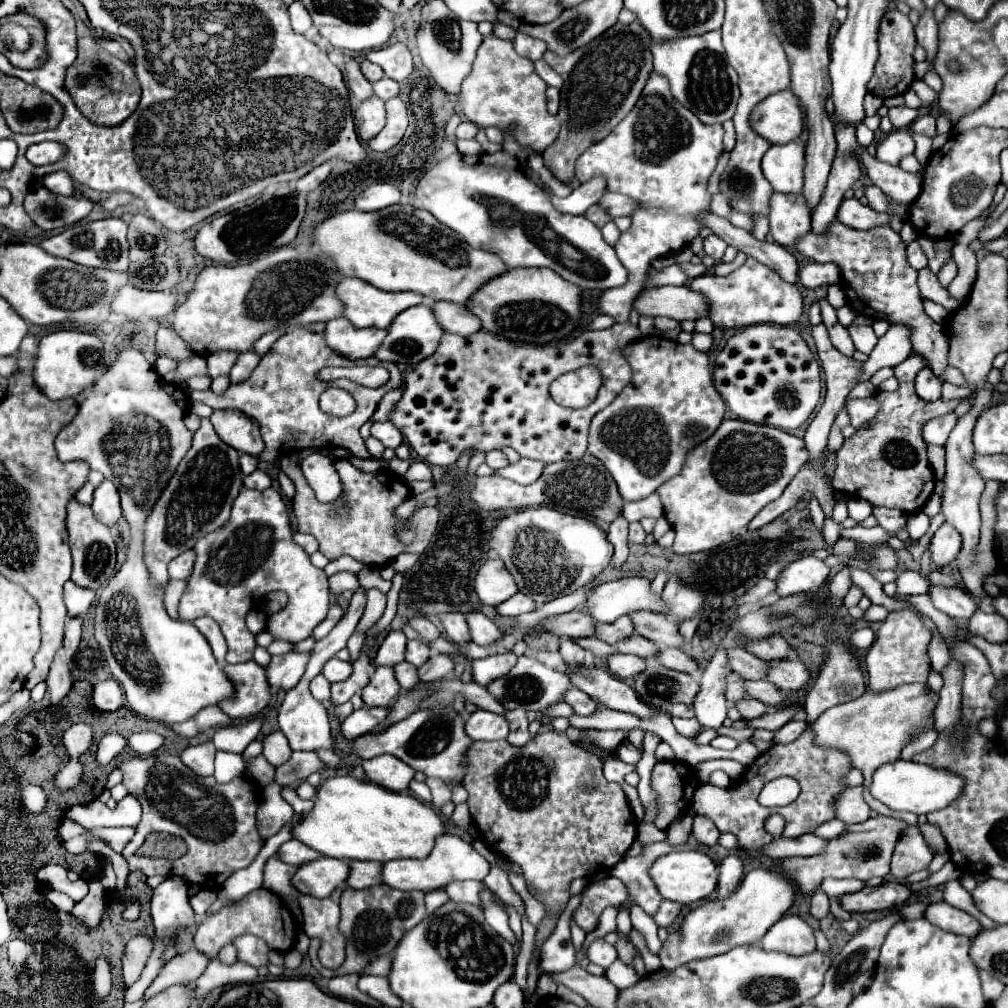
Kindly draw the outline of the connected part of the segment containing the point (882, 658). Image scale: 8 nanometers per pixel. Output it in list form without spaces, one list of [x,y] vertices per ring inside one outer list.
[[[914,605],[888,613],[864,659],[868,671],[868,689],[878,693],[894,689],[904,683],[926,683],[930,673],[930,657],[928,657],[930,641],[932,631],[920,621],[920,611]]]

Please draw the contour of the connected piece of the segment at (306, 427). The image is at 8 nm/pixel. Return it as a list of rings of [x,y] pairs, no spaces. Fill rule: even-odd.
[[[300,325],[294,331],[282,335],[272,345],[272,349],[266,355],[262,355],[258,367],[252,371],[252,375],[246,381],[232,383],[220,395],[216,395],[212,389],[206,389],[206,391],[186,389],[186,393],[190,395],[192,401],[206,403],[212,409],[240,409],[242,413],[246,413],[248,417],[258,421],[260,431],[262,431],[262,439],[266,443],[266,449],[258,457],[262,461],[276,463],[278,457],[282,457],[284,453],[292,453],[292,449],[308,449],[308,447],[312,447],[312,449],[344,447],[356,457],[370,459],[372,455],[368,453],[364,439],[360,437],[360,427],[372,417],[380,399],[388,391],[398,389],[400,385],[402,385],[402,373],[394,363],[378,361],[376,357],[370,357],[368,361],[364,361],[364,359],[362,361],[350,361],[344,355],[332,351],[326,345],[322,333],[314,333],[308,327]],[[328,365],[380,365],[380,367],[390,371],[390,381],[378,389],[368,389],[368,387],[362,387],[358,383],[352,383],[348,379],[324,383],[316,375],[320,369],[324,369]],[[326,387],[340,387],[340,389],[346,389],[348,393],[352,393],[352,397],[358,403],[356,411],[348,417],[332,417],[332,415],[322,413],[318,407],[318,397]]]

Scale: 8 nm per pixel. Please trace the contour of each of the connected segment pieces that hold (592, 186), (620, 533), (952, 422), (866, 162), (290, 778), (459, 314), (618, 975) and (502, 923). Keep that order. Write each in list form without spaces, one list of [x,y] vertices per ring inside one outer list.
[[[600,177],[590,179],[588,183],[582,183],[578,189],[574,189],[568,197],[560,199],[560,197],[550,197],[552,205],[556,207],[556,211],[560,213],[570,213],[570,215],[584,215],[588,207],[592,207],[598,197],[602,197],[602,193],[606,191],[606,181],[602,181]]]
[[[618,517],[614,523],[610,523],[608,541],[614,545],[612,565],[620,569],[628,557],[628,521],[624,517]]]
[[[954,412],[938,417],[934,421],[928,421],[924,425],[924,441],[928,445],[944,445],[950,432],[956,425],[957,416]]]
[[[862,145],[856,149],[854,157],[868,169],[868,175],[872,177],[872,185],[882,189],[884,195],[890,195],[892,201],[910,205],[910,201],[918,197],[922,189],[922,175],[918,177],[918,173],[908,173],[898,165],[876,161],[876,157],[870,157],[866,147]]]
[[[294,751],[290,761],[276,767],[276,783],[290,785],[298,779],[306,779],[310,773],[320,771],[324,765],[312,751]]]
[[[440,301],[440,303],[434,303],[434,313],[440,325],[448,329],[448,333],[470,337],[482,329],[480,319],[466,305],[454,305],[454,303]]]
[[[616,959],[608,969],[606,969],[606,977],[618,987],[618,989],[628,989],[630,985],[634,985],[640,977],[636,975],[634,967],[626,965],[624,961]]]
[[[486,891],[486,893],[482,893],[482,901],[486,901],[484,915],[486,915],[488,925],[490,925],[496,933],[500,933],[506,941],[510,941],[510,943],[514,945],[514,943],[516,943],[516,937],[514,937],[514,933],[508,929],[508,917],[506,917],[504,909],[502,909],[498,903],[494,903],[494,901],[492,901],[492,897],[490,897],[490,893],[488,893],[488,891]]]

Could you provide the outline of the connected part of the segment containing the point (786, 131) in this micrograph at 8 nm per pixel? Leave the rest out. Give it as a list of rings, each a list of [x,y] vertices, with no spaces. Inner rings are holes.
[[[790,89],[768,95],[750,113],[750,127],[768,141],[792,141],[804,129],[800,101]]]

